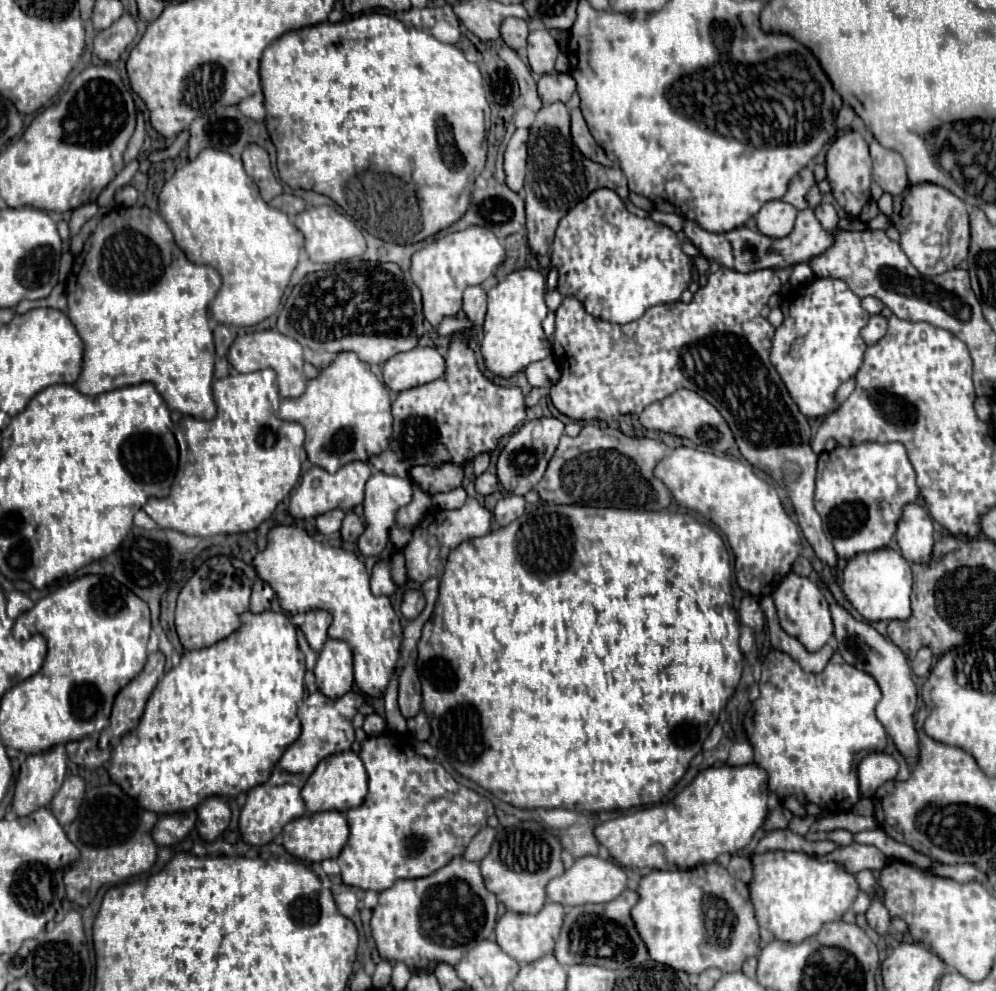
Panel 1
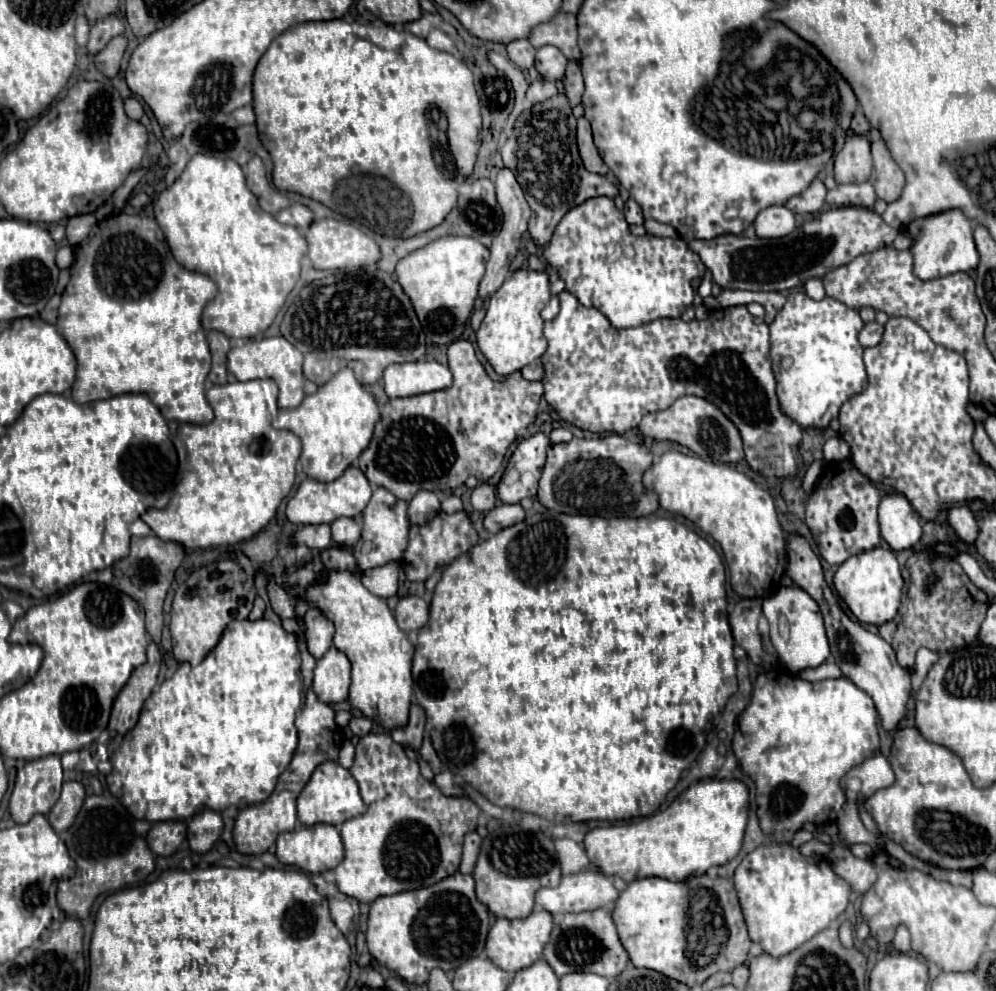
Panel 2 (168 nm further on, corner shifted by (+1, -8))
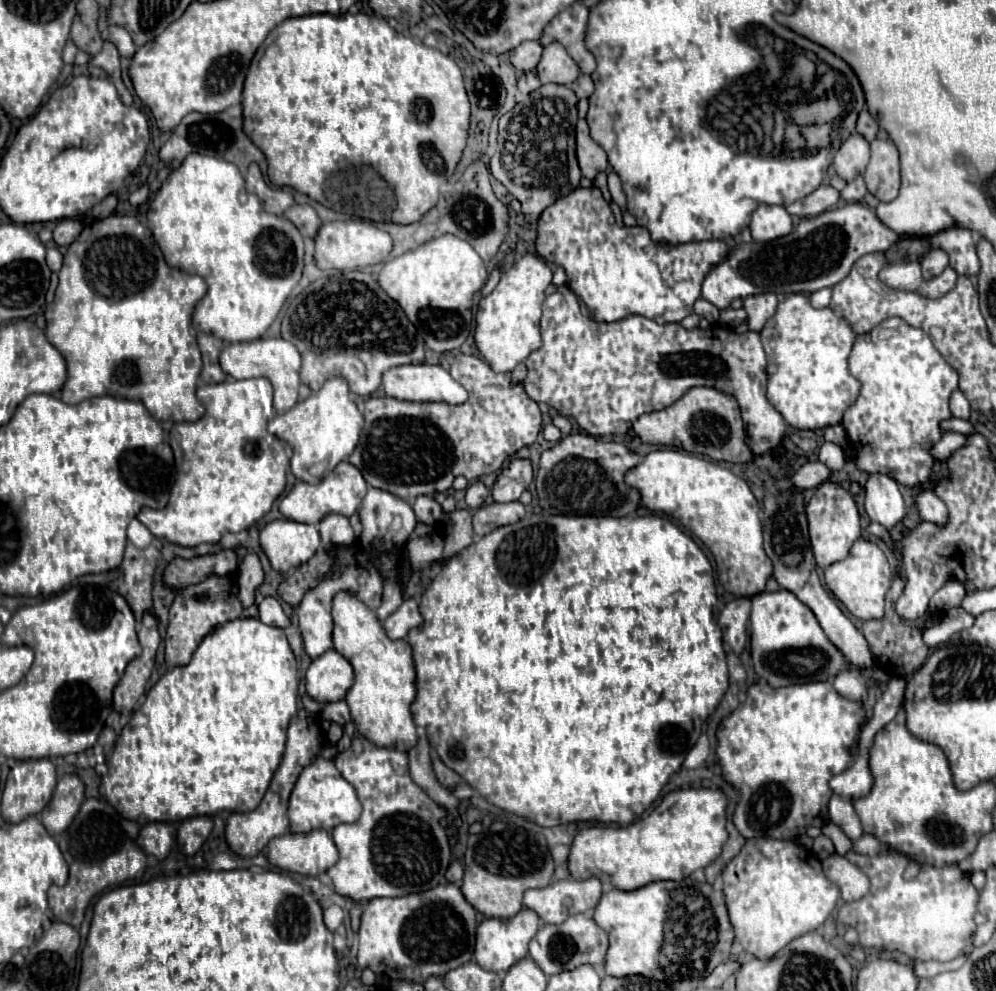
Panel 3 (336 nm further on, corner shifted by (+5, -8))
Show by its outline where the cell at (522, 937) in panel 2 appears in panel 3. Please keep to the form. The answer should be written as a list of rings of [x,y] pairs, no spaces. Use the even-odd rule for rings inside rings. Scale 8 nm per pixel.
[[[522,908],[516,916],[498,920],[498,918],[486,918],[478,928],[476,928],[476,946],[474,946],[474,958],[482,968],[492,970],[492,972],[506,972],[512,964],[522,960],[528,954],[528,942],[536,936],[540,926],[540,918],[534,910]]]

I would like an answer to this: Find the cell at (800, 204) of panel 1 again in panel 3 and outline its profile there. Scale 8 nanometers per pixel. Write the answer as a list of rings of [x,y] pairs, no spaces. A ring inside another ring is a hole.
[[[822,184],[810,196],[786,206],[786,210],[798,218],[810,218],[834,208],[838,202],[840,202],[840,192],[828,184]]]

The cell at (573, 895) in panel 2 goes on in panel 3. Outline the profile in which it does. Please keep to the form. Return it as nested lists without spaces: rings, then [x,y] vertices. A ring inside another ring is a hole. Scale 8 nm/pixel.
[[[598,878],[588,880],[558,880],[540,890],[524,892],[524,906],[534,910],[546,924],[562,924],[566,916],[584,914],[594,916],[594,906],[602,896],[602,884]]]

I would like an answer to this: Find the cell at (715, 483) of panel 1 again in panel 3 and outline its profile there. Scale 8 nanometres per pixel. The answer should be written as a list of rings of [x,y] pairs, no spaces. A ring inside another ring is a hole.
[[[656,450],[630,468],[624,482],[640,492],[642,504],[648,510],[678,518],[682,526],[690,528],[690,532],[704,542],[716,560],[718,578],[728,592],[754,596],[764,590],[766,580],[772,576],[772,564],[762,548],[762,524],[756,498],[742,478],[716,462],[690,456],[684,450]],[[736,562],[742,562],[744,576],[730,582],[730,568]]]

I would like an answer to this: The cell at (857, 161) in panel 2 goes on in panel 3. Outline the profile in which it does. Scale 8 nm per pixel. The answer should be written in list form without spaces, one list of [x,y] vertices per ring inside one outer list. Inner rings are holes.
[[[850,134],[850,138],[840,146],[840,150],[834,156],[834,170],[838,176],[842,176],[846,182],[854,180],[858,174],[864,172],[866,164],[870,160],[870,146],[860,134]]]

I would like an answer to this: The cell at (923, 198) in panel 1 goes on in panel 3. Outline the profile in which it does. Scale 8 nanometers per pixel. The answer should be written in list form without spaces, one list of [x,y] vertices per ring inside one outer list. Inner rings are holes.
[[[950,228],[930,238],[932,248],[942,248],[950,256],[950,266],[964,276],[976,276],[980,272],[980,260],[976,256],[976,244],[972,232],[966,228]]]

